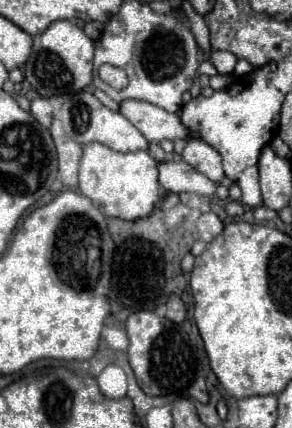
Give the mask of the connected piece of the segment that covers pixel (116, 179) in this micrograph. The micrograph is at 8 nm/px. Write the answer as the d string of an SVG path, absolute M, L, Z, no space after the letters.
M100 143L84 145L78 189L106 217L120 217L124 221L134 221L150 215L154 211L154 205L168 197L168 193L162 193L158 185L158 163L150 157L148 151L118 153Z

